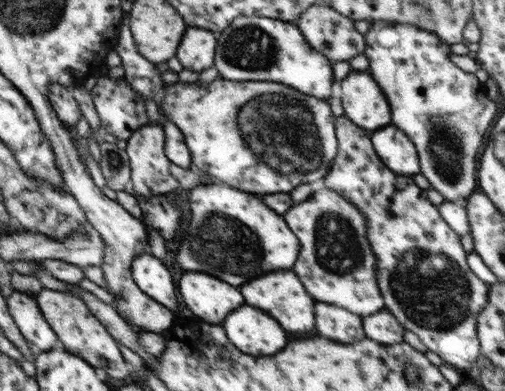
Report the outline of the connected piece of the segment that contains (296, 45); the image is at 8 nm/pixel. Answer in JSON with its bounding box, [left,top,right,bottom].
[213,16,333,101]

